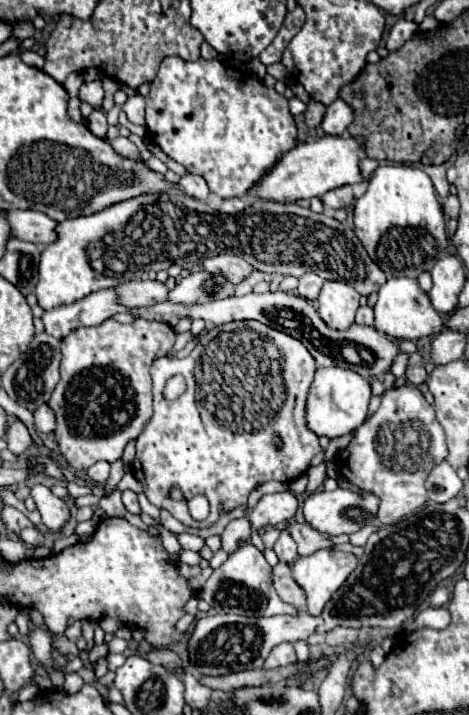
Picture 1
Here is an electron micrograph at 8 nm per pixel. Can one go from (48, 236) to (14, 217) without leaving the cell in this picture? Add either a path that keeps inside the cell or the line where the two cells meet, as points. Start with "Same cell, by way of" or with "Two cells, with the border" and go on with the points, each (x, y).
Same cell, by way of (34, 228)

